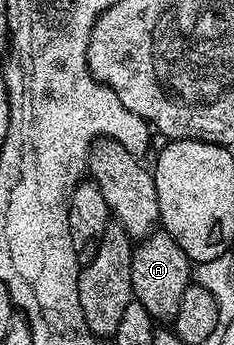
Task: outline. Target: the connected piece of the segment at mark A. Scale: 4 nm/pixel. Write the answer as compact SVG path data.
M156 230L134 248L132 286L134 299L139 300L156 322L172 322L180 310L180 298L192 283L192 262L180 246L164 230Z

